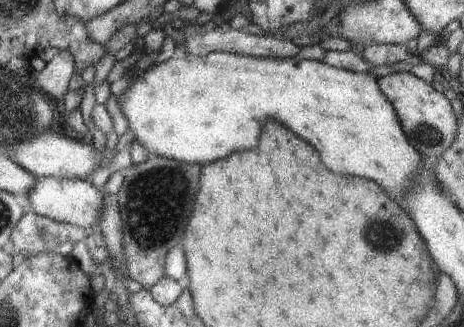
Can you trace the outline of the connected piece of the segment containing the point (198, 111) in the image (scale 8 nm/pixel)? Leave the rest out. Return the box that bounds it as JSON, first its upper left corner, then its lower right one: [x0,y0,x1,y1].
[115,51,421,206]

